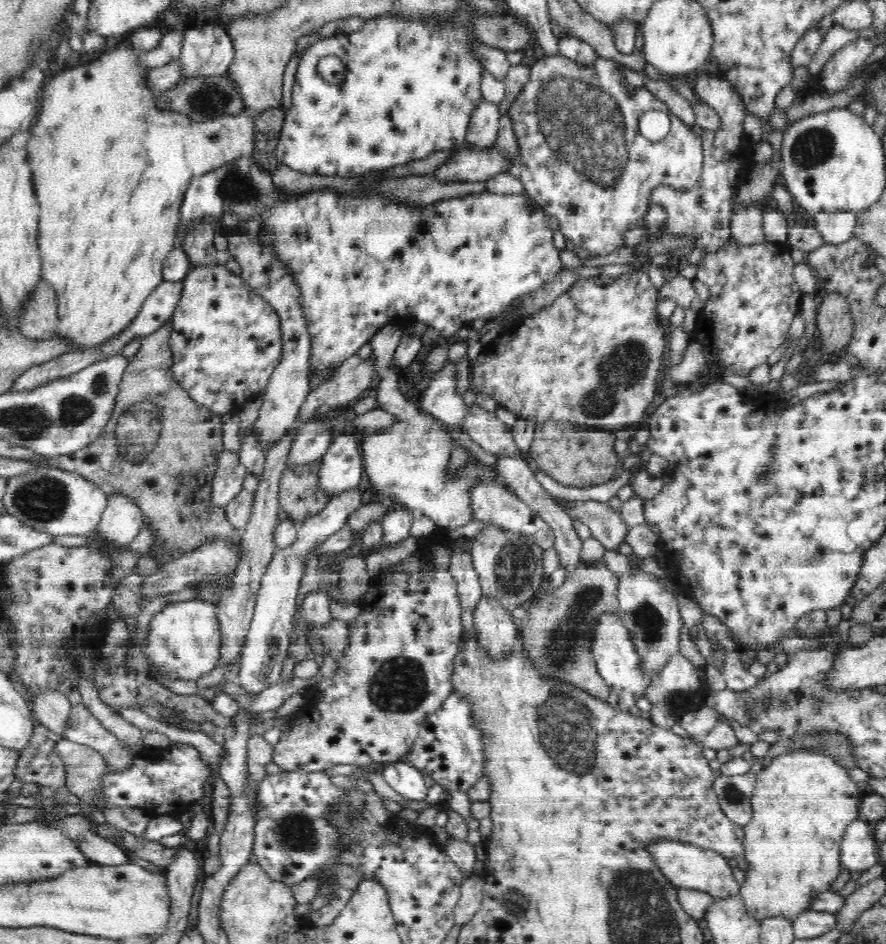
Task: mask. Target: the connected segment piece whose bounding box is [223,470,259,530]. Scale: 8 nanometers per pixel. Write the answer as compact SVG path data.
M247 470L240 492L223 506L225 515L236 530L243 530L247 525L258 483L258 475Z

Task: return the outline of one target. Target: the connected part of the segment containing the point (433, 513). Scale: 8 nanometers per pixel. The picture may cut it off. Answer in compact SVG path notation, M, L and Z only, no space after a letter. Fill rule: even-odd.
M396 321L384 325L371 341L378 380L374 392L375 407L390 412L395 416L395 421L388 427L388 432L382 430L382 434L368 436L362 440L364 473L368 474L376 492L382 492L394 500L400 500L402 504L408 504L410 509L416 509L419 514L431 518L438 528L458 528L472 520L470 490L476 484L497 484L502 482L502 479L495 468L480 464L472 457L453 475L448 475L447 465L450 464L452 450L455 449L450 429L440 419L418 411L410 397L400 392L401 369L394 366L393 355L404 334L400 322Z

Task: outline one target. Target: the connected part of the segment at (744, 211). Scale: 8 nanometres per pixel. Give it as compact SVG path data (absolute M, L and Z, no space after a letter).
M756 204L738 206L731 216L731 236L747 245L764 241L766 235L762 228L763 211Z

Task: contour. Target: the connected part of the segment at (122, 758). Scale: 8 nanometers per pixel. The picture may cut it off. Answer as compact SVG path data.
M83 702L70 710L68 728L60 739L70 740L94 749L106 759L108 771L123 771L135 762L124 743L110 732L85 706Z

